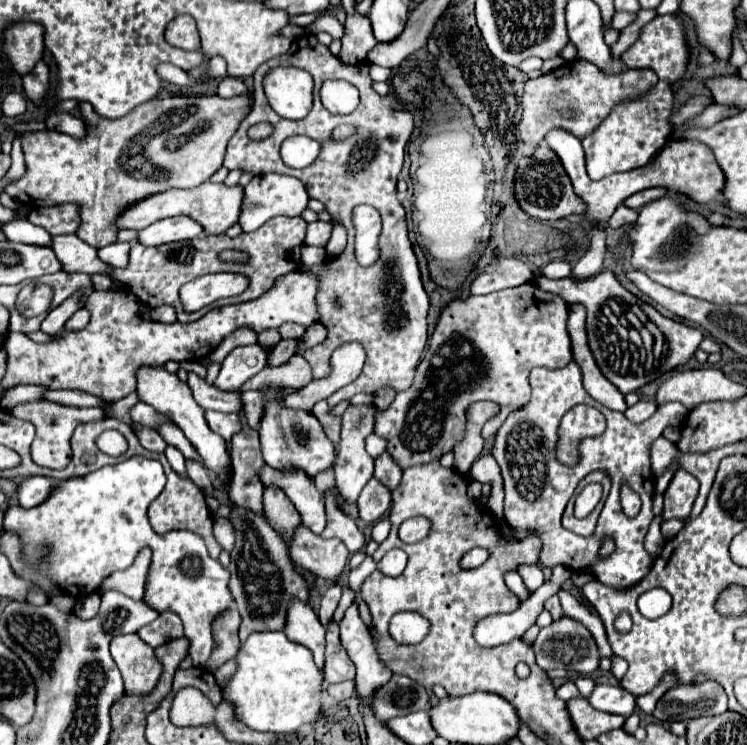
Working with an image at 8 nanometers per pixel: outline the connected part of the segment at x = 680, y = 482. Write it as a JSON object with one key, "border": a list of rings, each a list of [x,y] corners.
{"border":[[[679,469],[665,491],[663,521],[687,519],[693,501],[697,497],[697,491],[699,491],[699,481],[685,469]]]}

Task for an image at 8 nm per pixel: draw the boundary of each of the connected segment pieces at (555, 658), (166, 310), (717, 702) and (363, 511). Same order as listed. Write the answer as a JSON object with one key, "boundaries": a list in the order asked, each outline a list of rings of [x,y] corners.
{"boundaries":[[[[563,615],[559,621],[553,621],[549,627],[543,627],[533,643],[533,651],[537,657],[537,665],[541,669],[569,669],[581,675],[587,675],[599,667],[599,649],[591,639],[591,633],[583,627],[583,623]]],[[[163,305],[153,309],[151,312],[151,319],[156,322],[165,323],[167,325],[177,321],[177,319],[175,319],[175,309],[173,309],[173,307],[170,305]]],[[[717,681],[671,687],[655,707],[659,721],[687,721],[703,715],[721,715],[727,711],[727,695]]],[[[371,479],[367,487],[361,491],[357,507],[359,507],[359,517],[365,523],[377,523],[391,507],[391,493],[377,479]]]]}

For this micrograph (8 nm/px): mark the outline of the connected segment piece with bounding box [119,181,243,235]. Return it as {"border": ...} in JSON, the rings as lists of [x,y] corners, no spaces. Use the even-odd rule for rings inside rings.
{"border":[[[205,181],[195,189],[179,189],[179,191],[163,191],[163,195],[155,195],[155,199],[145,199],[145,203],[139,203],[139,207],[131,207],[127,215],[119,221],[119,229],[135,229],[141,231],[143,227],[165,219],[165,217],[177,217],[177,215],[187,215],[193,221],[197,221],[207,235],[219,235],[225,233],[233,223],[239,219],[239,207],[243,199],[243,187],[225,187],[223,183],[211,183]]]}

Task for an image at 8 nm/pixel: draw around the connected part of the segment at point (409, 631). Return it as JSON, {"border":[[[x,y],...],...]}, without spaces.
{"border":[[[405,611],[405,613],[397,613],[391,619],[389,625],[389,633],[395,641],[401,643],[419,643],[427,633],[429,633],[429,621],[415,613],[415,611]]]}

